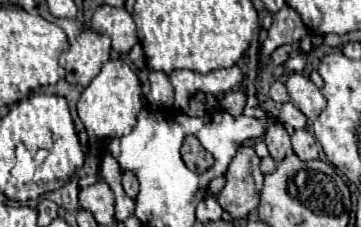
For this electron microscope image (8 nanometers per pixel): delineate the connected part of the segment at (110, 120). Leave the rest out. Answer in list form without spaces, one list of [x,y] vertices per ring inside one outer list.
[[[117,59],[117,61],[107,61],[101,67],[101,73],[81,93],[81,99],[77,103],[77,113],[89,135],[113,139],[133,129],[135,117],[141,111],[141,107],[143,107],[143,93],[139,79],[125,61]]]

